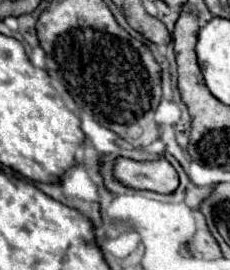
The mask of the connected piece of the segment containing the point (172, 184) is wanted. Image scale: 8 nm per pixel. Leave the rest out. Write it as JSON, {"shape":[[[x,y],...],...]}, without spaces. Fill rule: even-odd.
{"shape":[[[117,158],[113,164],[113,176],[127,188],[151,190],[159,194],[173,194],[179,186],[179,174],[167,158],[157,160],[133,160]]]}

